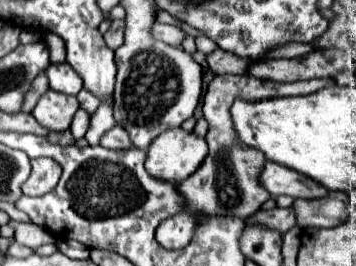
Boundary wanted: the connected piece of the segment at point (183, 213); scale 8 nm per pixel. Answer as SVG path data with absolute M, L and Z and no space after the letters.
M217 75L207 89L205 101L203 101L203 115L209 123L207 133L207 145L209 155L205 163L201 165L201 171L197 175L191 175L181 183L179 193L183 197L183 209L165 219L157 227L157 243L165 249L183 249L193 239L195 227L199 219L205 217L239 217L249 219L253 213L261 209L261 205L269 199L269 193L257 183L257 175L261 173L261 167L265 165L265 157L259 155L259 151L253 151L245 147L243 143L237 143L237 137L233 135L233 123L229 115L229 103L237 95L245 95L245 99L271 99L271 97L289 97L289 95L309 95L313 91L319 91L323 87L331 87L333 79L309 79L309 81L295 81L295 83L265 83L263 79L249 79L249 75Z

